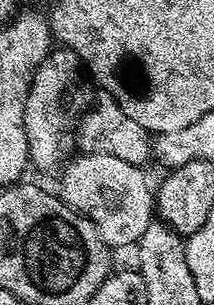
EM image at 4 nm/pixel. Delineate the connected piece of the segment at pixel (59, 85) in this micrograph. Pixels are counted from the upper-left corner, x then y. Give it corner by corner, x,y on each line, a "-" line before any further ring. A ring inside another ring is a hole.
54,47
32,79
28,103
24,107
24,131
28,135
33,168
61,170
75,152
75,125
87,108
86,81
82,78
82,69
84,73
84,62
76,51

